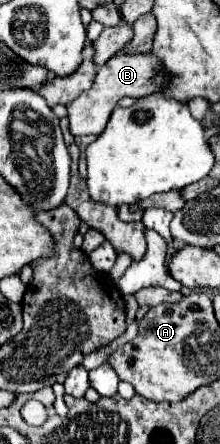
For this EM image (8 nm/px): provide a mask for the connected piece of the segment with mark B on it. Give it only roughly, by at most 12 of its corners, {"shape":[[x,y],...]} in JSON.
{"shape":[[115,55],[67,105],[71,135],[99,135],[123,97],[159,87],[153,55]]}

